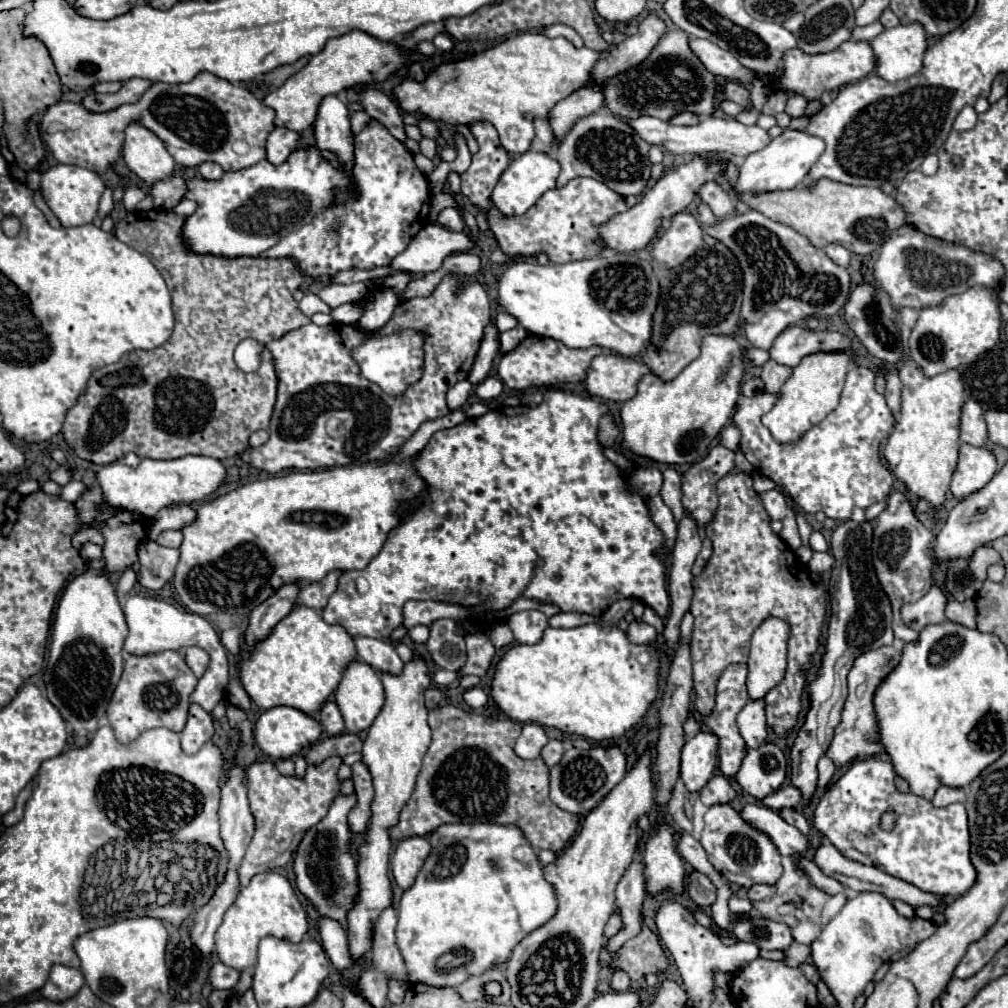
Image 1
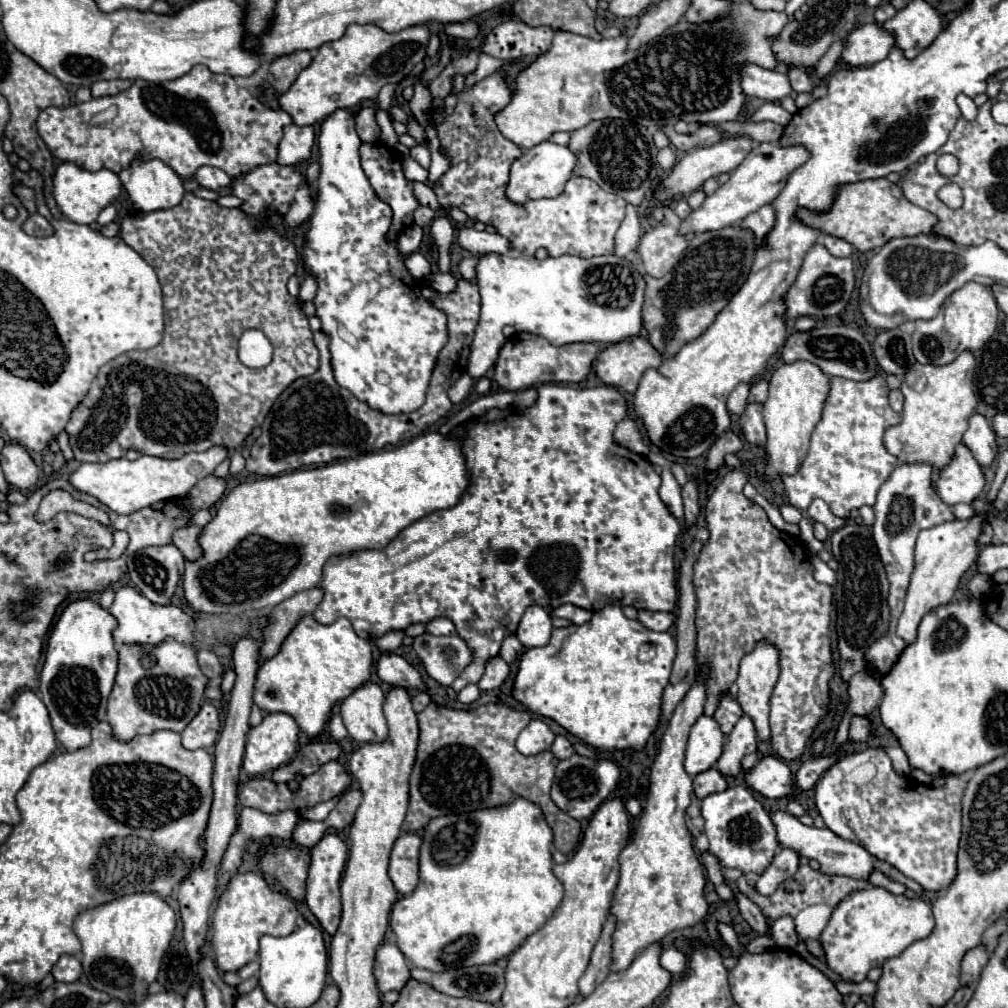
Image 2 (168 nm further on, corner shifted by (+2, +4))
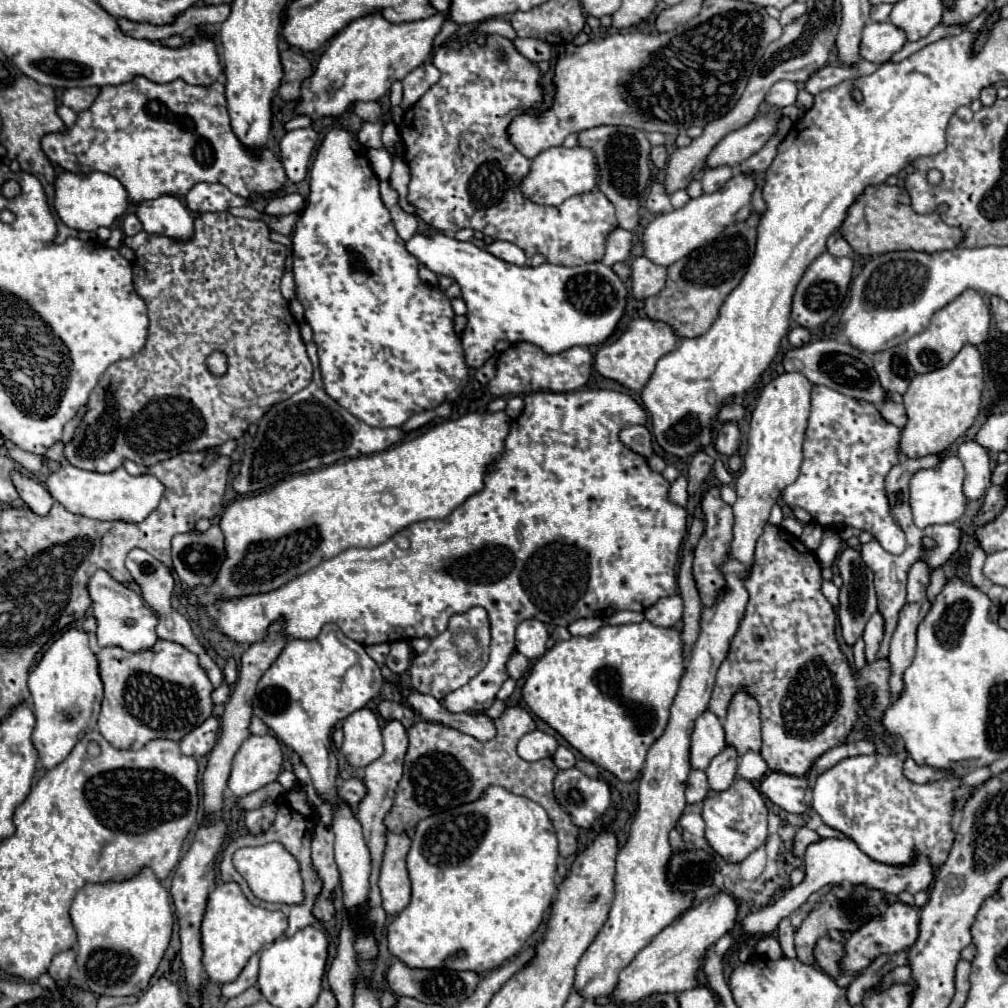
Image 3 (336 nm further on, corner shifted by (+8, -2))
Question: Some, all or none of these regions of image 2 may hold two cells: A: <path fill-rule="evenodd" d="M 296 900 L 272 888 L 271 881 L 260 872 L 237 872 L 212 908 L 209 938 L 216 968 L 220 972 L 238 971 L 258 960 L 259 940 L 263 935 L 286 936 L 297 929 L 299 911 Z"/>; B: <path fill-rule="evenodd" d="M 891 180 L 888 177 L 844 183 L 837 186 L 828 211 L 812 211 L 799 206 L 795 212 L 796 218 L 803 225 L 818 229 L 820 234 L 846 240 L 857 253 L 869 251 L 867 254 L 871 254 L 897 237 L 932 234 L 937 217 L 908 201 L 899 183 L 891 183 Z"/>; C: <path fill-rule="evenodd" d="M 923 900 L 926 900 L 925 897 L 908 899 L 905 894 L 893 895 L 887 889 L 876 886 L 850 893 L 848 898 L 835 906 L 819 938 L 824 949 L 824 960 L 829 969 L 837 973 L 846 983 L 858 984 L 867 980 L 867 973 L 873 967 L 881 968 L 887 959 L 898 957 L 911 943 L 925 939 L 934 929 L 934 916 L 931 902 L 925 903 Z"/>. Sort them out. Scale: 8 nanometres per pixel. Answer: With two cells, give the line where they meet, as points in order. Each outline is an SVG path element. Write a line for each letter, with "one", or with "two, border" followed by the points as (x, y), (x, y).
A: one
B: one
C: one

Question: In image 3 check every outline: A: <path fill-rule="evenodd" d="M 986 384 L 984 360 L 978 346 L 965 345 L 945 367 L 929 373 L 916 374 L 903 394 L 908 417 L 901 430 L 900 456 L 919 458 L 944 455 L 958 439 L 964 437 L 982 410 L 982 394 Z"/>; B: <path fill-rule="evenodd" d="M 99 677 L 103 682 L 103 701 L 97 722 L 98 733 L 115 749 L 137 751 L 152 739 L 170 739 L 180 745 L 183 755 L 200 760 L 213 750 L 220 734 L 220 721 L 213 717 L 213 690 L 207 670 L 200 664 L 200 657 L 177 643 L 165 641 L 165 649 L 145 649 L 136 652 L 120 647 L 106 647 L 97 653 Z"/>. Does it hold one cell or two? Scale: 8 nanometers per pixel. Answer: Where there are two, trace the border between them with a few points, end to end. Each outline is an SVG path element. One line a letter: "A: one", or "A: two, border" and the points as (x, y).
A: one
B: two, border (212, 716), (209, 716), (191, 729), (178, 742)

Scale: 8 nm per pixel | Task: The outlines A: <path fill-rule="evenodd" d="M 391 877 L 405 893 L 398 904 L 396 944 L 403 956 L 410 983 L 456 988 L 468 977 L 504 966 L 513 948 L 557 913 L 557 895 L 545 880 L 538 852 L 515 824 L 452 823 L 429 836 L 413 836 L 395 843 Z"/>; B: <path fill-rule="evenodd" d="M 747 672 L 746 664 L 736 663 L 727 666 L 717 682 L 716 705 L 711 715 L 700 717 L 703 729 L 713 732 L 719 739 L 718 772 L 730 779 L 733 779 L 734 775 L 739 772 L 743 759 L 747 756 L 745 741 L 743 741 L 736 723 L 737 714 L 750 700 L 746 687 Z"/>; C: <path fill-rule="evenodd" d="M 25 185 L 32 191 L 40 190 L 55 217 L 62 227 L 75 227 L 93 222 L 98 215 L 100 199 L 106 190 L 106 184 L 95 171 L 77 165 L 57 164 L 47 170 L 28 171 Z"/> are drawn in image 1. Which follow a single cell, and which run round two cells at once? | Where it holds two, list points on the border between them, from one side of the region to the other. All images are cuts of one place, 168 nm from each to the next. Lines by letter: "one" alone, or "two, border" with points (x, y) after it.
A: two, border (427, 837), (430, 850), (420, 866), (414, 882), (404, 891)
B: one
C: one

